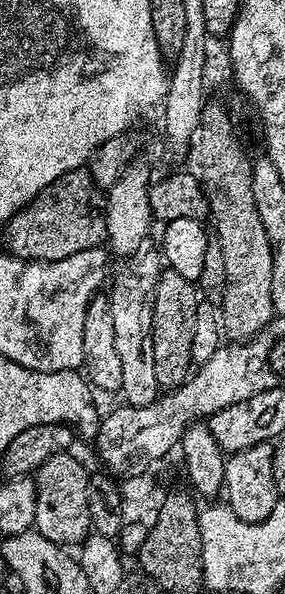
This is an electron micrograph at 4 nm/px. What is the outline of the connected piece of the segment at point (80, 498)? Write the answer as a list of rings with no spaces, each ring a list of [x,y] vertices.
[[[63,451],[54,457],[50,457],[50,461],[46,461],[34,472],[36,480],[36,526],[35,530],[40,532],[42,537],[46,537],[50,541],[61,545],[69,545],[68,543],[83,544],[93,530],[92,518],[90,517],[90,505],[88,504],[88,476],[89,468],[86,469],[78,460],[75,454]]]

